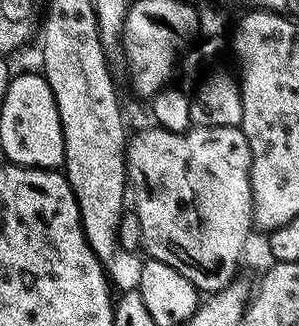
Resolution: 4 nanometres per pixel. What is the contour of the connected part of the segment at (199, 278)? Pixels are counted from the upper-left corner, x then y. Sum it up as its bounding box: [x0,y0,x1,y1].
[126,124,255,292]

